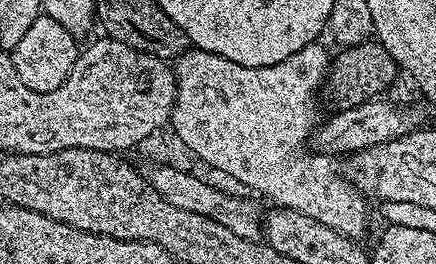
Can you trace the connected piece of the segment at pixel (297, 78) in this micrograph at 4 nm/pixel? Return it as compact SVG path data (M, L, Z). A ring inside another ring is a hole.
M315 43L312 45L302 45L300 51L296 51L296 55L288 55L288 59L284 59L280 63L272 63L264 67L244 67L240 63L232 63L232 59L224 59L220 55L212 55L203 49L196 49L193 47L187 48L185 53L181 53L173 62L172 68L174 70L174 78L178 84L176 91L176 99L174 100L174 110L168 122L169 128L176 135L180 137L195 152L203 166L211 165L214 169L219 169L222 173L227 173L234 181L239 181L247 190L252 191L254 188L254 117L266 117L266 192L262 197L274 200L275 206L284 209L295 209L304 215L308 215L312 219L316 219L316 223L324 223L324 227L332 227L332 231L342 233L346 237L353 237L355 239L362 239L366 233L366 224L370 221L370 209L367 198L354 186L354 182L342 177L338 174L338 165L333 156L329 153L319 153L317 151L309 151L306 153L307 145L310 139L310 134L314 132L316 126L319 124L318 118L318 101L320 105L320 90L323 88L326 73L330 70L330 62L332 60L331 50L326 50L322 43ZM302 69L318 69L315 73L302 74ZM285 85L294 85L294 94L291 95L288 90L282 89Z

